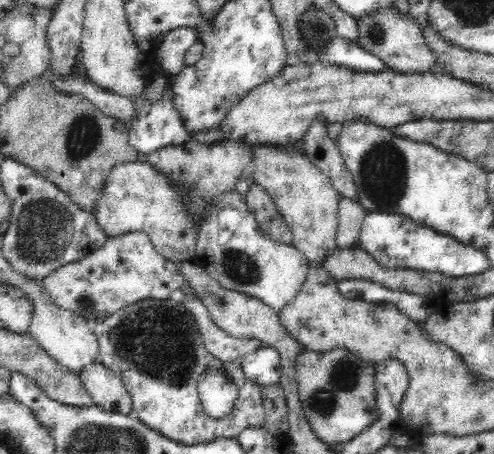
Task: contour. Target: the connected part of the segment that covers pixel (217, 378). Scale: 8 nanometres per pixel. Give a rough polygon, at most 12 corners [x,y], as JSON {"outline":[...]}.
{"outline":[[208,367],[196,390],[215,419],[228,415],[238,398],[226,368]]}

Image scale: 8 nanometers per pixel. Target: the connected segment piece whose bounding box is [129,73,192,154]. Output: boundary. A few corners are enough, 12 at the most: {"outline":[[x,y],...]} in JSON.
{"outline":[[172,73],[159,101],[133,98],[129,143],[142,154],[192,140],[172,104]]}

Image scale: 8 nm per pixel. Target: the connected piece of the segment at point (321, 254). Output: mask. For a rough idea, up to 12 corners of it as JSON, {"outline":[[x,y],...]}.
{"outline":[[255,145],[292,247],[321,264],[339,247],[339,192],[302,153]]}

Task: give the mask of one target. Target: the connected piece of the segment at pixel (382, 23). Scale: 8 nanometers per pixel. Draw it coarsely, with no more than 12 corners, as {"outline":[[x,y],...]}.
{"outline":[[396,6],[355,19],[357,43],[397,73],[439,71]]}

